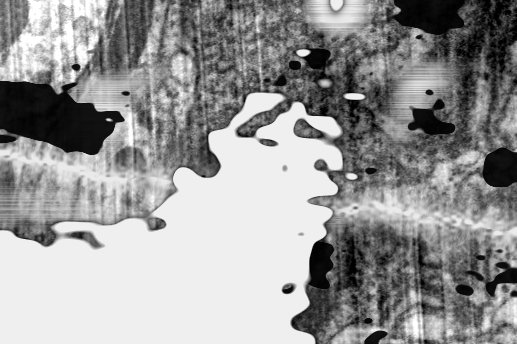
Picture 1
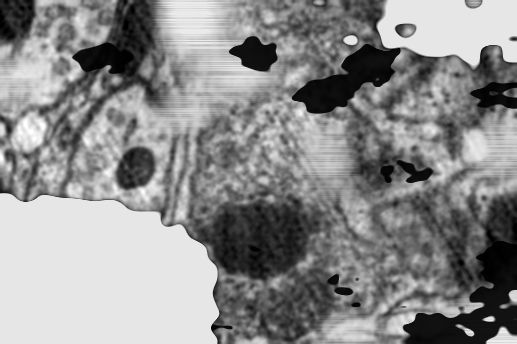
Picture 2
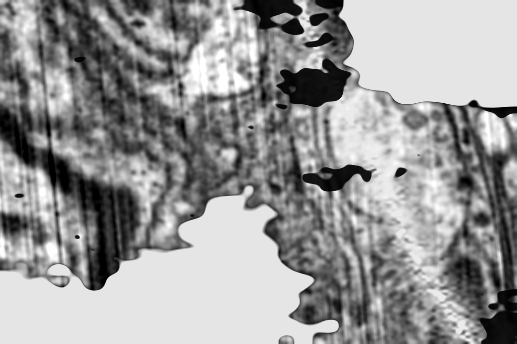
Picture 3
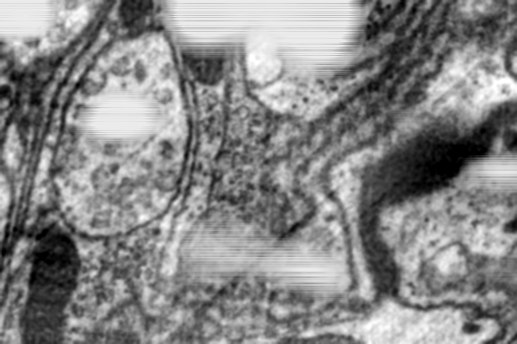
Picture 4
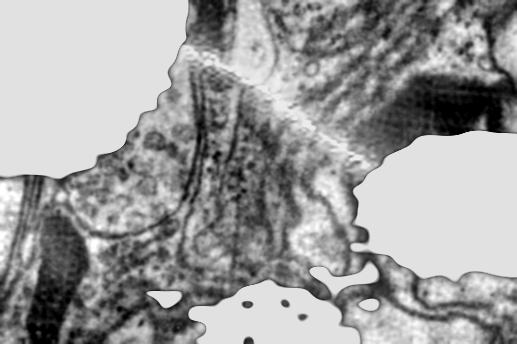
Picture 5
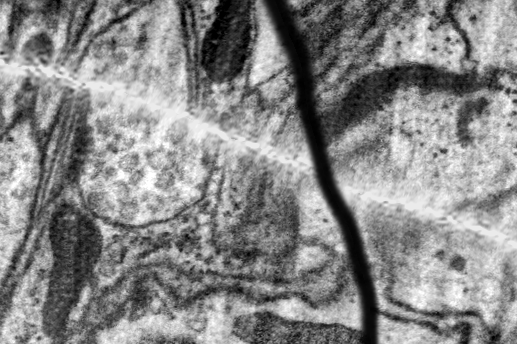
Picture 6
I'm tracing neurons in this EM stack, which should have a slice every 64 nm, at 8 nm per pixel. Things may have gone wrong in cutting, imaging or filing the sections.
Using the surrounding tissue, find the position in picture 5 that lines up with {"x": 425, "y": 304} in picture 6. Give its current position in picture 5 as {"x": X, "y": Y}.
{"x": 431, "y": 301}

